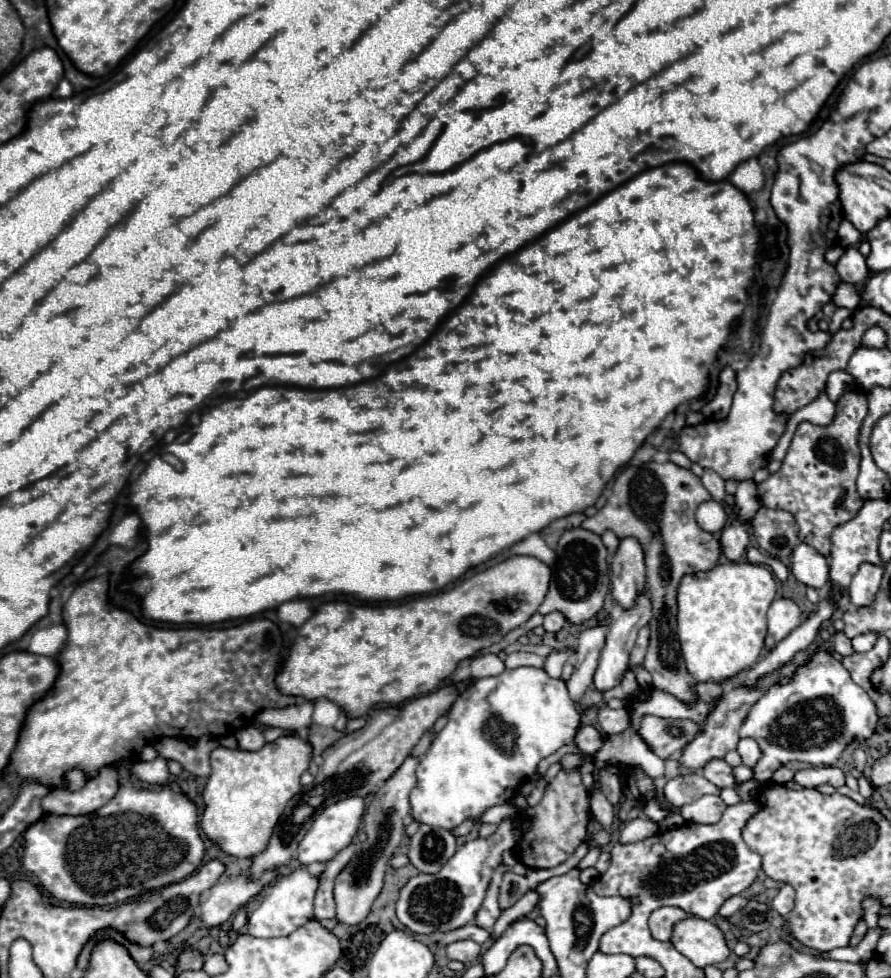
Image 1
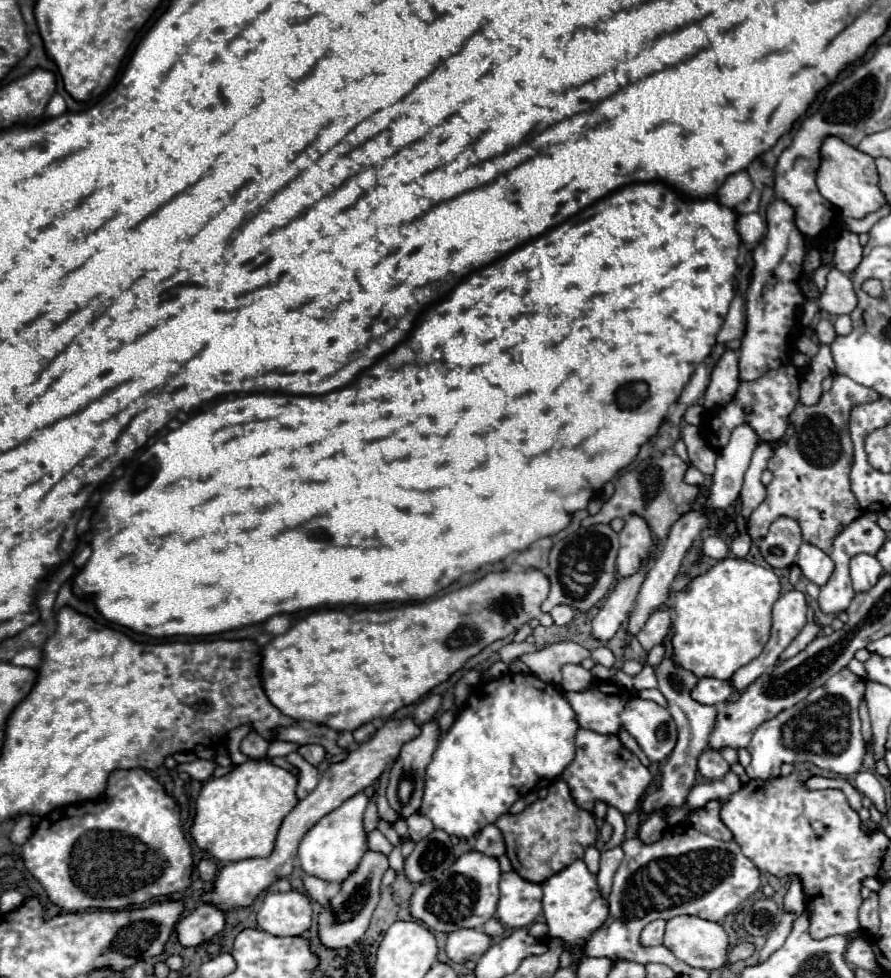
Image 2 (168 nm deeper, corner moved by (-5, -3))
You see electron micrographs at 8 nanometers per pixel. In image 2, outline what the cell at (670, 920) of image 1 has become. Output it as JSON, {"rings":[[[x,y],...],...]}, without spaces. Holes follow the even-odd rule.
{"rings":[[[658,919],[658,921],[652,921],[644,927],[642,935],[640,935],[640,945],[644,947],[652,947],[652,945],[662,945],[662,935],[664,935],[664,925],[666,921]]]}

